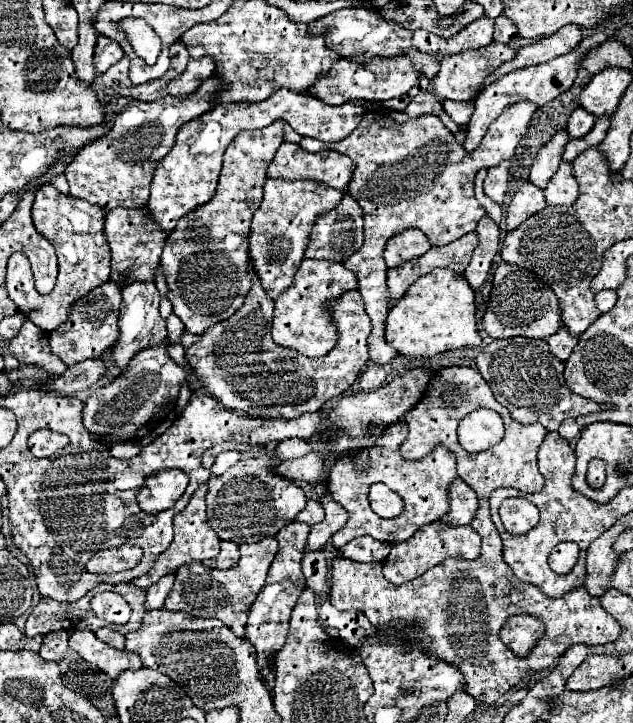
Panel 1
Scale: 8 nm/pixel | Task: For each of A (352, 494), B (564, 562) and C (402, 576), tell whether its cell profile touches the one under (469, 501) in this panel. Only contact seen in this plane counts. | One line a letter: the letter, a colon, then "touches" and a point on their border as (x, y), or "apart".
A: touches (449, 497)
B: apart
C: touches (453, 523)

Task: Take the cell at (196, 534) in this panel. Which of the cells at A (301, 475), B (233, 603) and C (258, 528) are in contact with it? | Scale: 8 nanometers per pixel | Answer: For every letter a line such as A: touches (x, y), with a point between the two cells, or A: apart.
A: apart
B: touches (188, 563)
C: touches (206, 514)

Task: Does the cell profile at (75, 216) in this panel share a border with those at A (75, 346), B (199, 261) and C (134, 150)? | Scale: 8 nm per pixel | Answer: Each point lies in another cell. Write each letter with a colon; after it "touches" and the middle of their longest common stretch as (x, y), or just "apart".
A: touches (75, 302)
B: apart
C: touches (87, 201)

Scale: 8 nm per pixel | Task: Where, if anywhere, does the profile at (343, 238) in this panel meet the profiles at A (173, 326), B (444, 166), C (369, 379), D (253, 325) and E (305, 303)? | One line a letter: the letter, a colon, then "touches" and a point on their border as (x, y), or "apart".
A: apart
B: touches (363, 223)
C: apart
D: apart
E: touches (323, 259)

